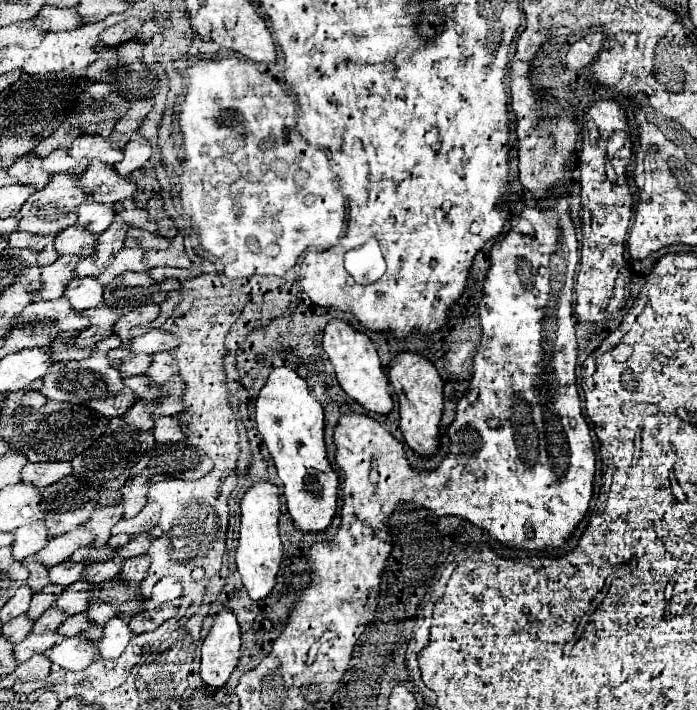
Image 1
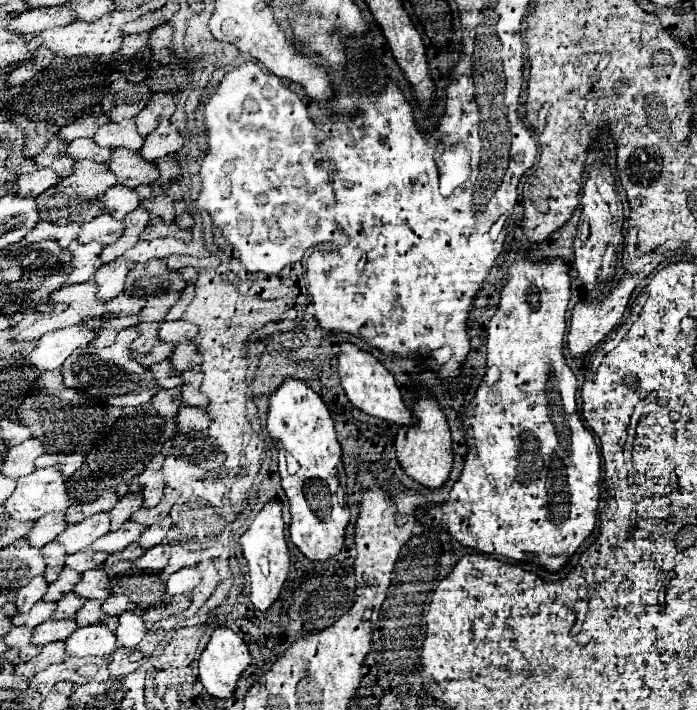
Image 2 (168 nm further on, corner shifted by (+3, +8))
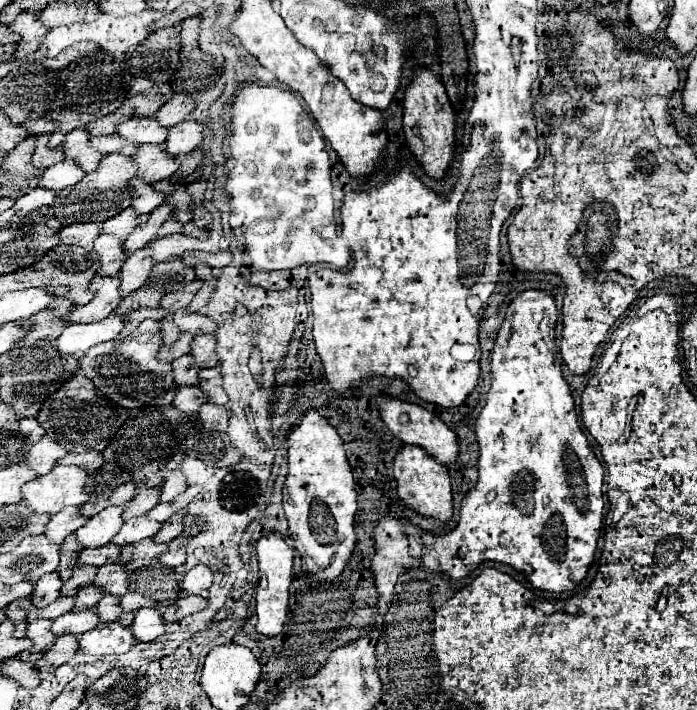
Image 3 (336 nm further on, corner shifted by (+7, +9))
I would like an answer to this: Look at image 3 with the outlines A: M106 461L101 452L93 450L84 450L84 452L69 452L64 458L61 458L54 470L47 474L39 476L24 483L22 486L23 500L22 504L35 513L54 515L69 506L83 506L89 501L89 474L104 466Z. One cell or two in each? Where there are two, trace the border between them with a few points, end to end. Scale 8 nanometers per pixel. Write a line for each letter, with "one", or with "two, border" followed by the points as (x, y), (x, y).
A: two, border (58, 464), (74, 464), (81, 466), (87, 472)

